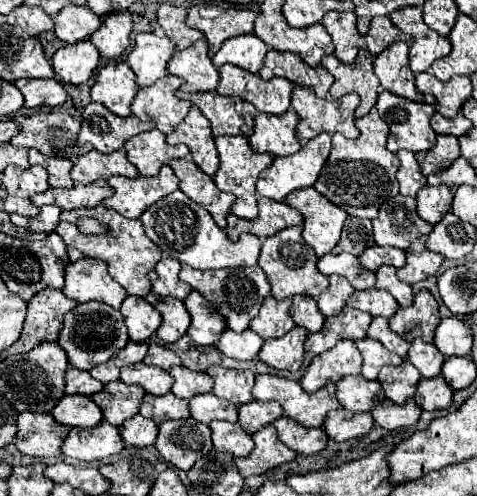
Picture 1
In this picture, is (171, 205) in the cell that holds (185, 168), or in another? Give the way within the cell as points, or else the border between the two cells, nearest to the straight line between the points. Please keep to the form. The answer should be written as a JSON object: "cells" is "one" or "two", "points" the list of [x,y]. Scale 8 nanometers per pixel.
{"cells":"two","points":[[179,189],[188,198],[194,200],[196,204],[200,204],[202,208],[208,210],[214,222],[222,230],[225,230]]}

